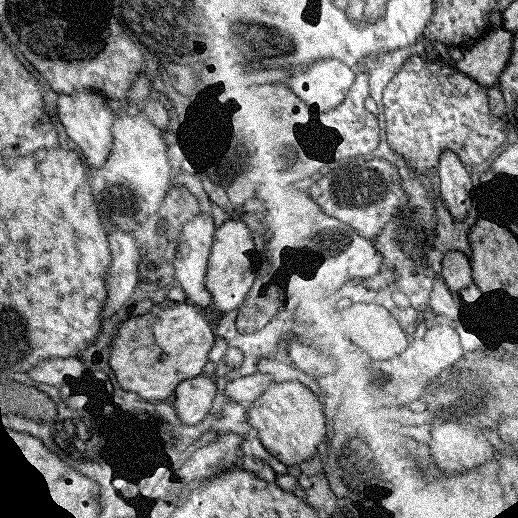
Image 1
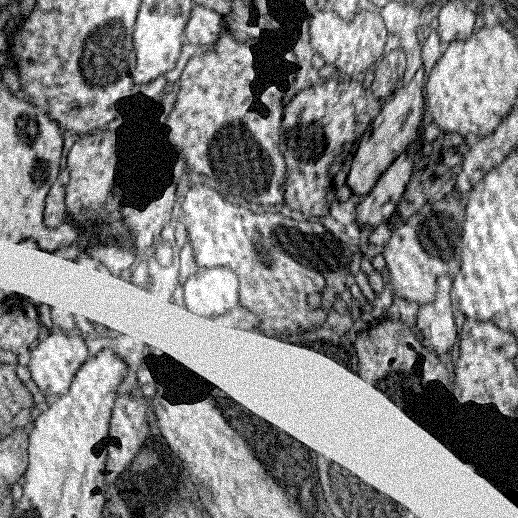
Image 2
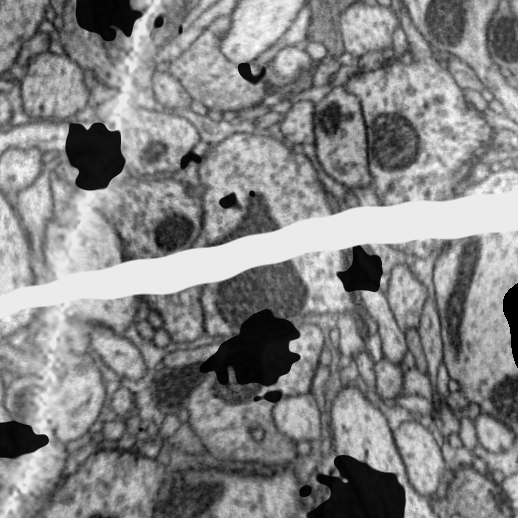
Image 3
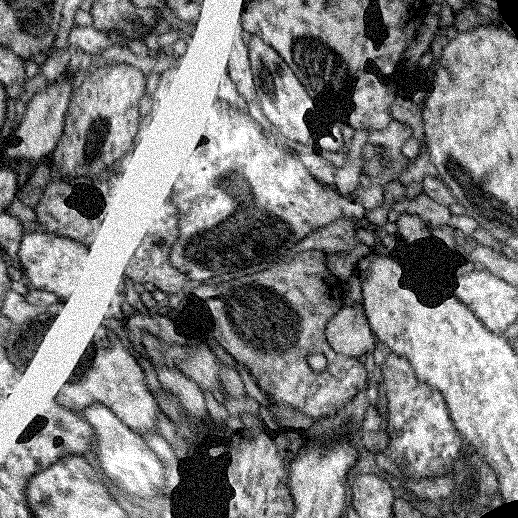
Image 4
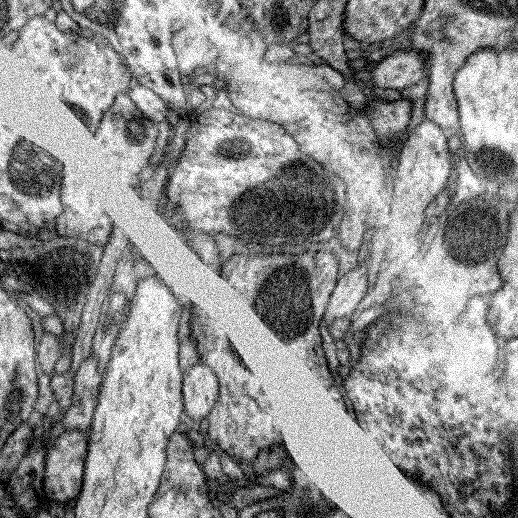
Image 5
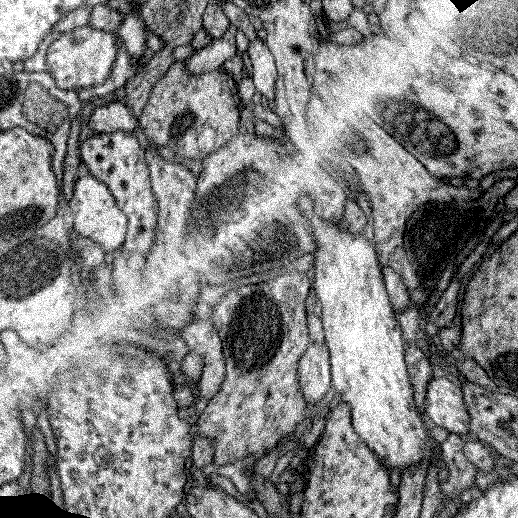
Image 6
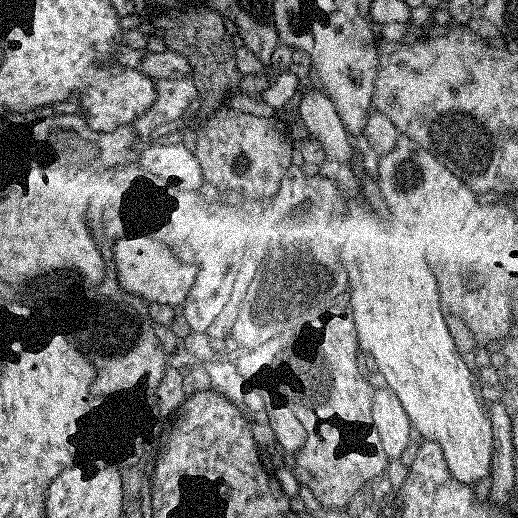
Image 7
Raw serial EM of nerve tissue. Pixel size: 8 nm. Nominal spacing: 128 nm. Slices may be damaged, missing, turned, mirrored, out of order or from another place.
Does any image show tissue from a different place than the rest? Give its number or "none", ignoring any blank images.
none

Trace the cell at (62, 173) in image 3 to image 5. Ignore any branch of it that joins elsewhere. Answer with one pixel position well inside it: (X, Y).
(350, 91)

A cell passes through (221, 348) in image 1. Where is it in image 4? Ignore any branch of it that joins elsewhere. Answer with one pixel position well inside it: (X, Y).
(59, 265)

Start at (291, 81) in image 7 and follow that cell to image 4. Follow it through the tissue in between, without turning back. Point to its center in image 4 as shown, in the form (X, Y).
(45, 120)

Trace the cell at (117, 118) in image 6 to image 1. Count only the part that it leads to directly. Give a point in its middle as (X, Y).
(196, 391)

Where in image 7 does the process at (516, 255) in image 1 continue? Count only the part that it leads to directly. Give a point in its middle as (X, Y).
(435, 220)

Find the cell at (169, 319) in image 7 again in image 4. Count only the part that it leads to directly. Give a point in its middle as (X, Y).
(44, 298)

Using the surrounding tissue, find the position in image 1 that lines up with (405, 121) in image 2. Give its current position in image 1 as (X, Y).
(214, 293)

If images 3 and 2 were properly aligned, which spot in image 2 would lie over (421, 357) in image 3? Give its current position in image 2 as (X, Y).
(68, 227)

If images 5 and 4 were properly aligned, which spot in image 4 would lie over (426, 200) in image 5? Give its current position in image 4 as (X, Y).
(63, 287)

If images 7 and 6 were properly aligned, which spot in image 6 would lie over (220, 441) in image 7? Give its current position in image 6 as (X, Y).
(140, 394)

